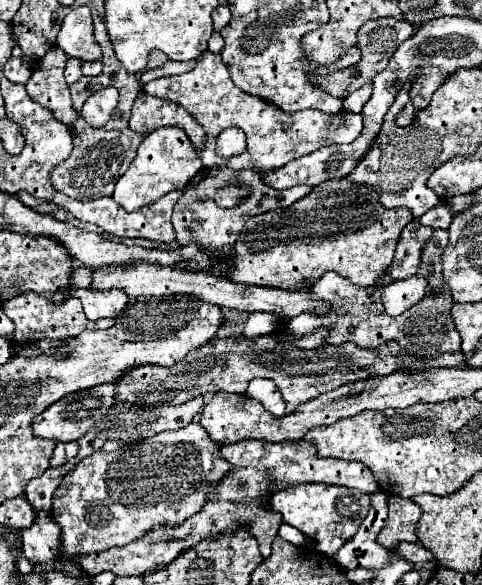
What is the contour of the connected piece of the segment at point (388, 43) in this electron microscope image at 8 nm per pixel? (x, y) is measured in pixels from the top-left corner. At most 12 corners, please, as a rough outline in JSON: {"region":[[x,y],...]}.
{"region":[[370,20],[358,32],[362,60],[310,84],[346,98],[382,72],[414,26]]}

